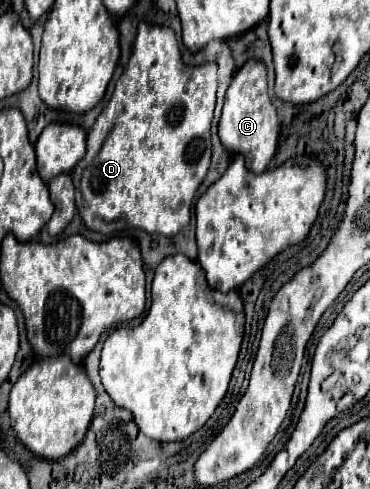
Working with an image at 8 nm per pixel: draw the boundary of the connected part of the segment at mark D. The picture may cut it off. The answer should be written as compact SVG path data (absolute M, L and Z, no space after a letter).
M140 22L138 26L138 36L134 42L134 50L132 50L132 58L124 70L124 74L120 76L120 80L116 82L114 94L110 98L110 102L106 104L106 108L100 112L100 116L96 118L94 126L88 132L88 150L86 156L76 164L74 172L72 172L72 180L74 186L80 190L80 216L84 220L84 224L90 230L98 230L98 232L114 232L120 230L124 226L132 226L132 228L140 228L144 232L150 234L162 234L162 236L174 236L178 234L188 222L190 222L190 204L194 200L194 192L198 190L200 182L204 180L208 166L210 166L210 156L212 156L212 142L210 142L210 122L212 122L212 112L214 112L214 104L216 104L216 86L218 86L218 78L216 78L218 66L214 62L202 64L202 66L186 66L182 62L182 54L174 36L172 28L166 26L158 26L158 24L148 24L148 22Z

